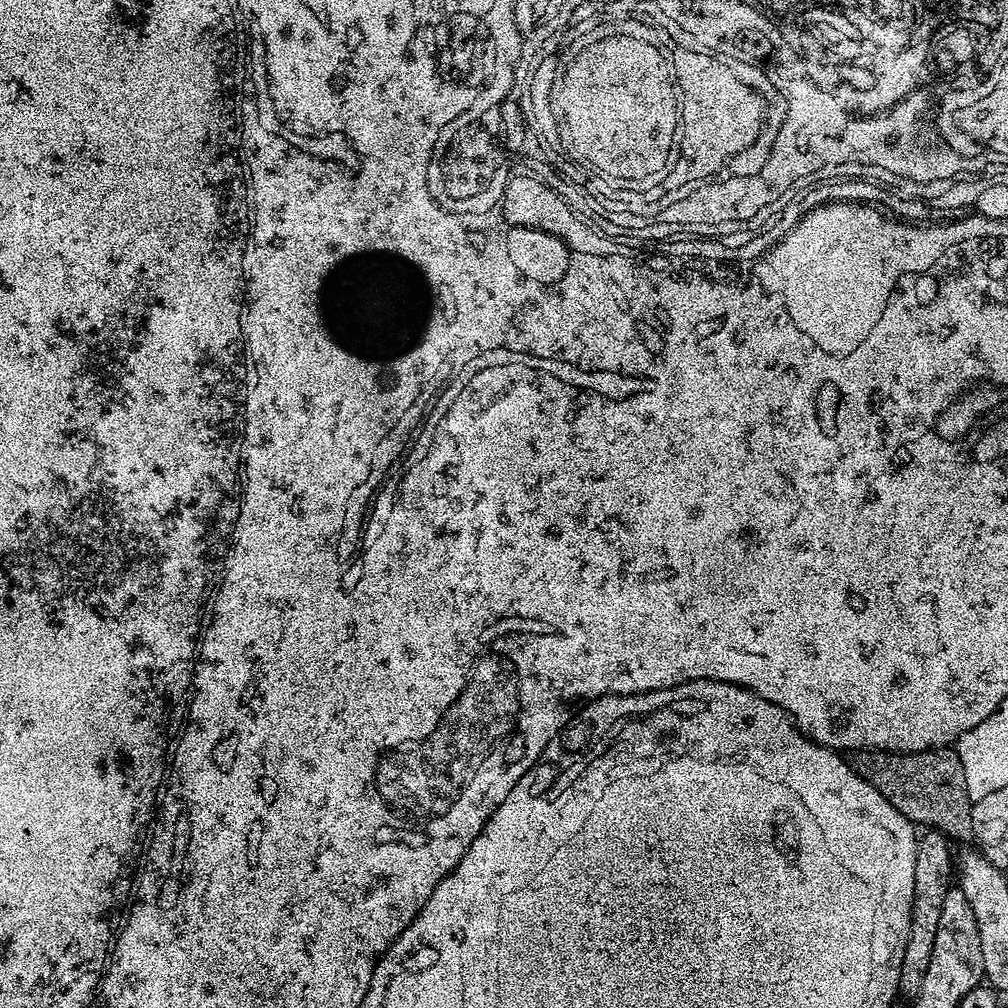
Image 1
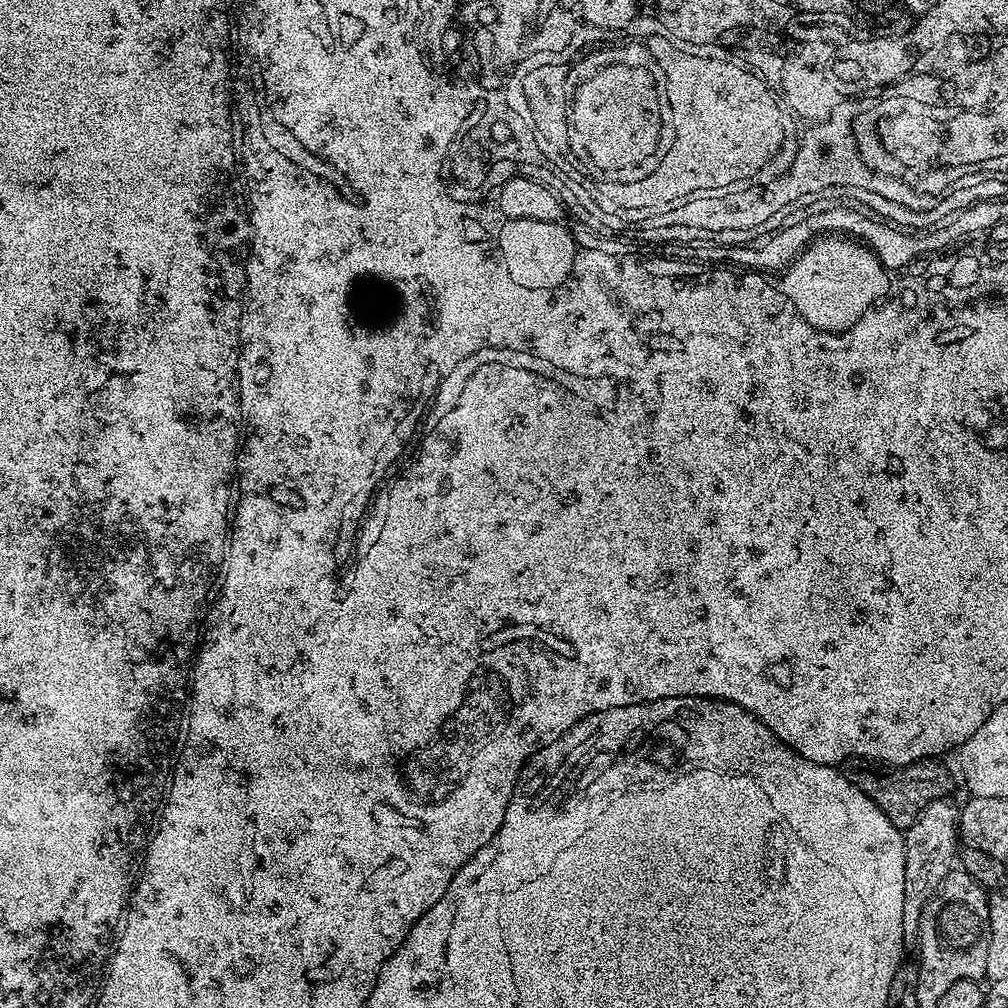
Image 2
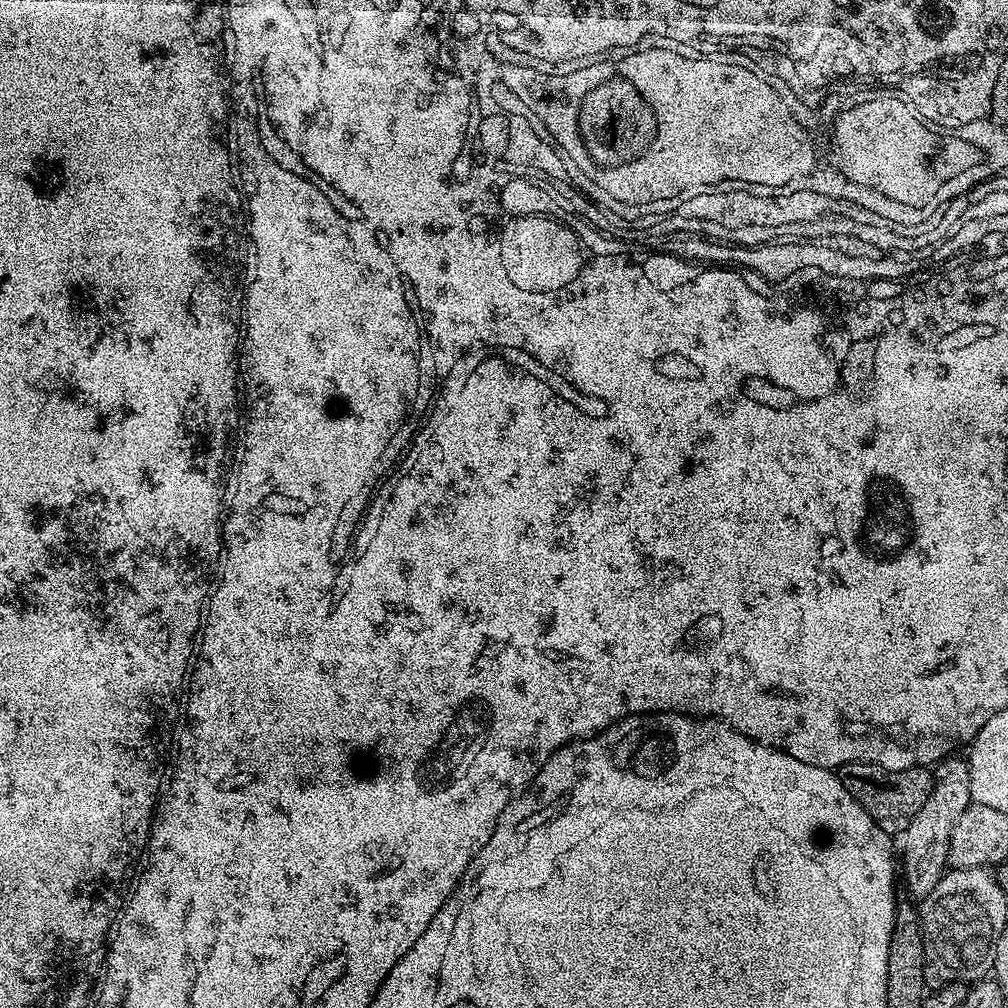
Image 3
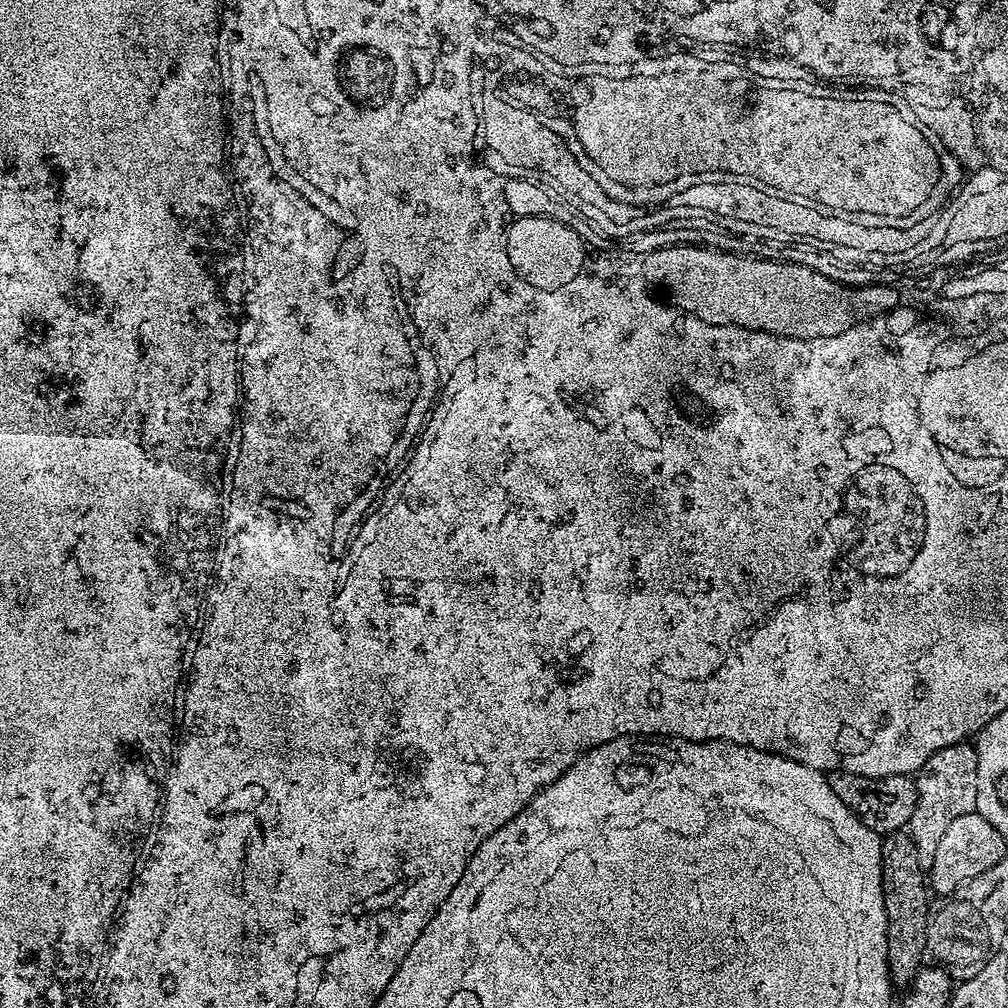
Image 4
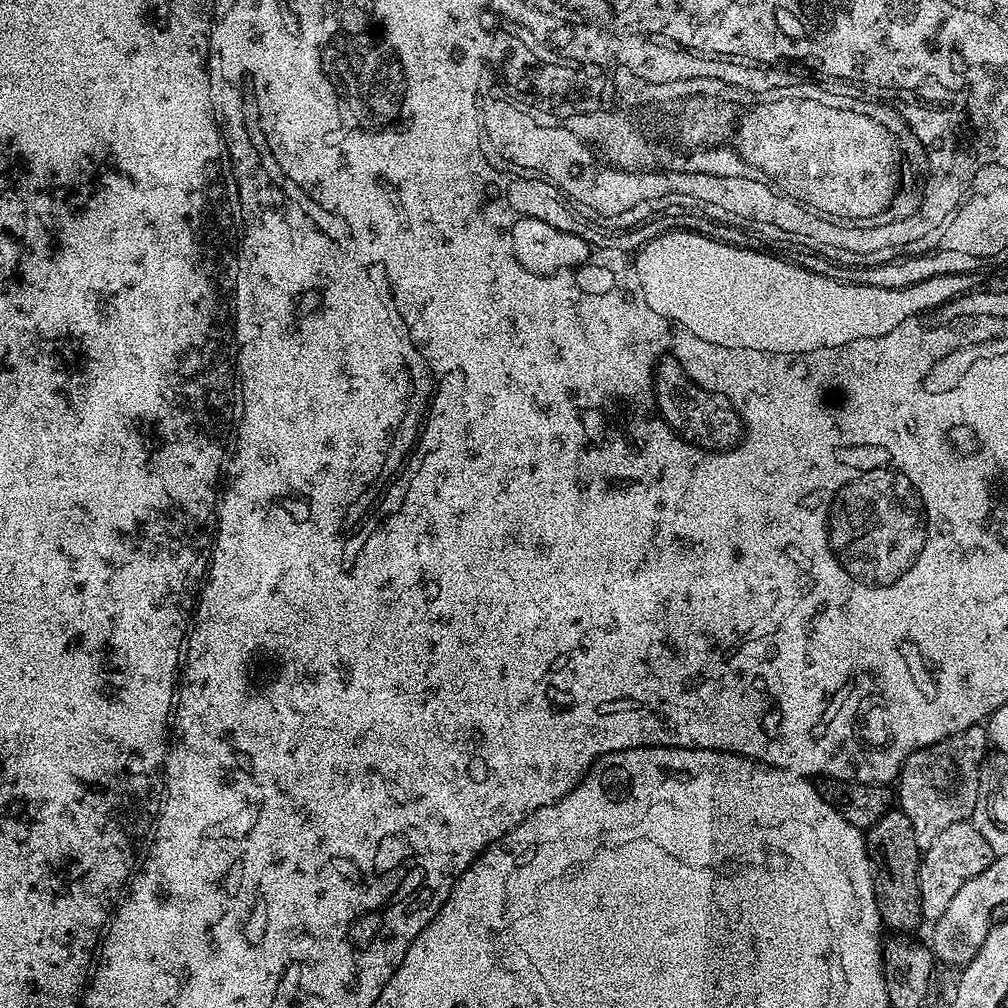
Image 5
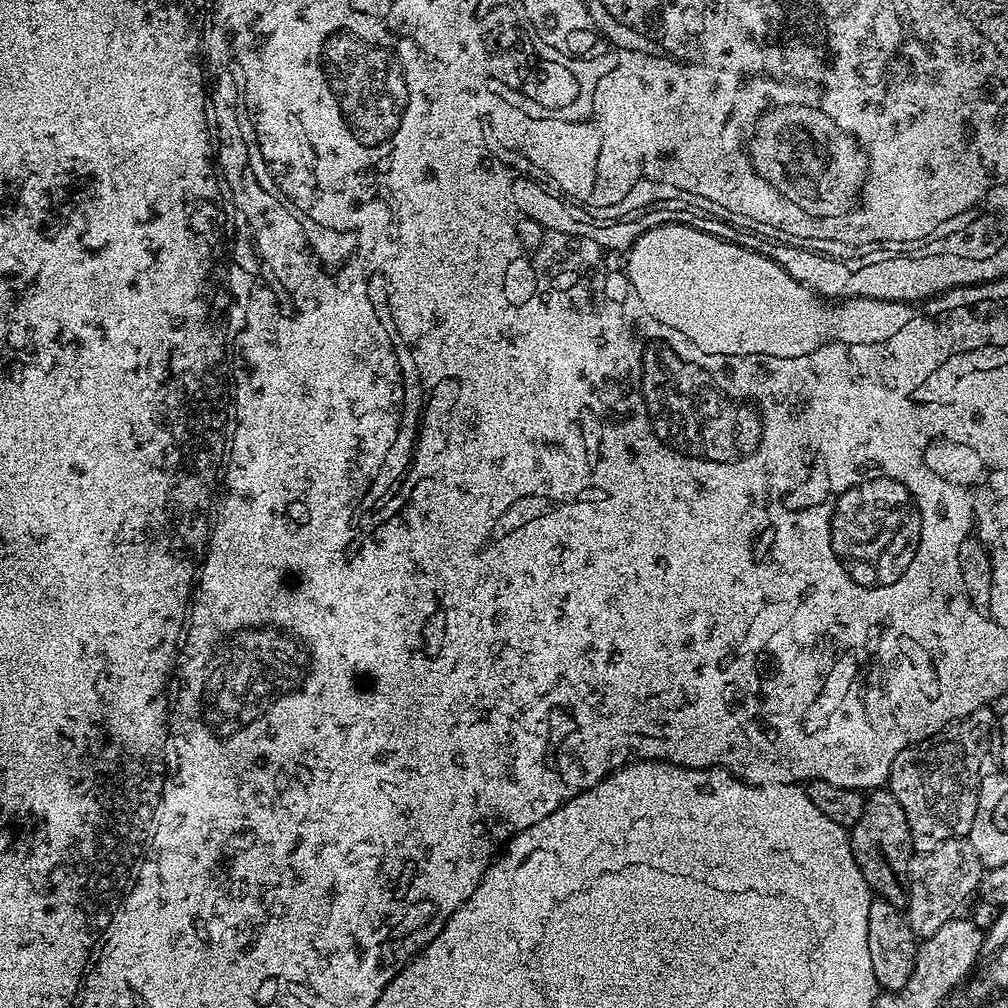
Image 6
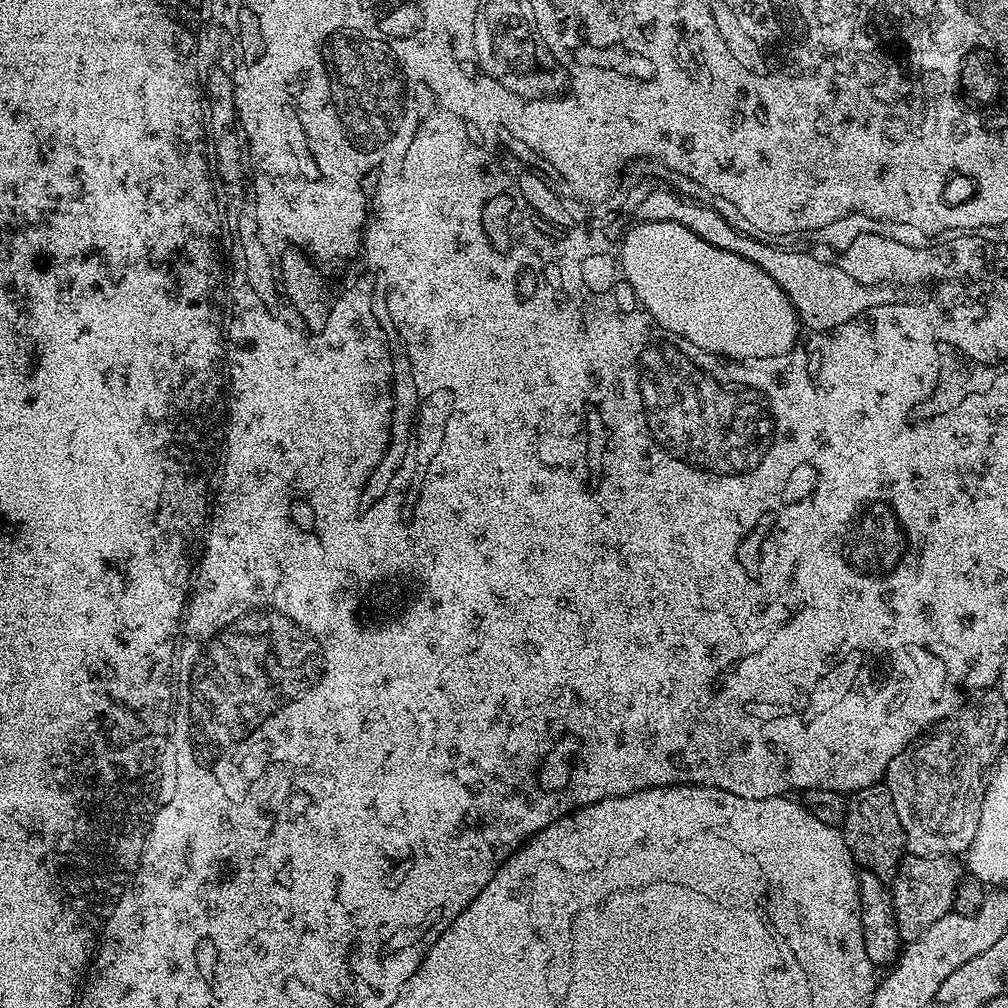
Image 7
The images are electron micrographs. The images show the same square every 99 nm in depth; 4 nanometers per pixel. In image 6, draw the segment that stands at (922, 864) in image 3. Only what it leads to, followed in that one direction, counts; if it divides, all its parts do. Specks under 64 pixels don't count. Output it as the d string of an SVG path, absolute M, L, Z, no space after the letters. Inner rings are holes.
M991 707L974 710L940 731L939 736L911 744L898 758L888 775L887 791L898 798L910 822L912 846L916 852L929 852L942 842L967 837L974 826L980 793L980 763L988 752L988 739L998 728L998 716Z

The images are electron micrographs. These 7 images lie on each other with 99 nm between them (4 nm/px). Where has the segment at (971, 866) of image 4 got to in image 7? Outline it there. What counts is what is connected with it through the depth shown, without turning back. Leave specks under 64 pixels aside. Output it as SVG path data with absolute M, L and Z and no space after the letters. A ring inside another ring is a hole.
M905 855L896 879L891 881L892 905L901 941L917 940L938 918L952 911L954 890L962 879L962 864L951 856Z

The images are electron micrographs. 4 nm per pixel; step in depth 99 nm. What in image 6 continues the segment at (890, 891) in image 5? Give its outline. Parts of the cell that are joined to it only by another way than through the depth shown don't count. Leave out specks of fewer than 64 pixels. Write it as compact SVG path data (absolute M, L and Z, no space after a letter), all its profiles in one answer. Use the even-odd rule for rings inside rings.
M887 790L869 791L864 802L862 818L858 818L858 822L851 825L850 839L858 870L862 870L862 878L866 878L868 887L879 899L890 902L898 909L907 909L908 867L914 849L910 822L906 822L906 814L902 806L898 806L898 798L894 798L894 794Z

